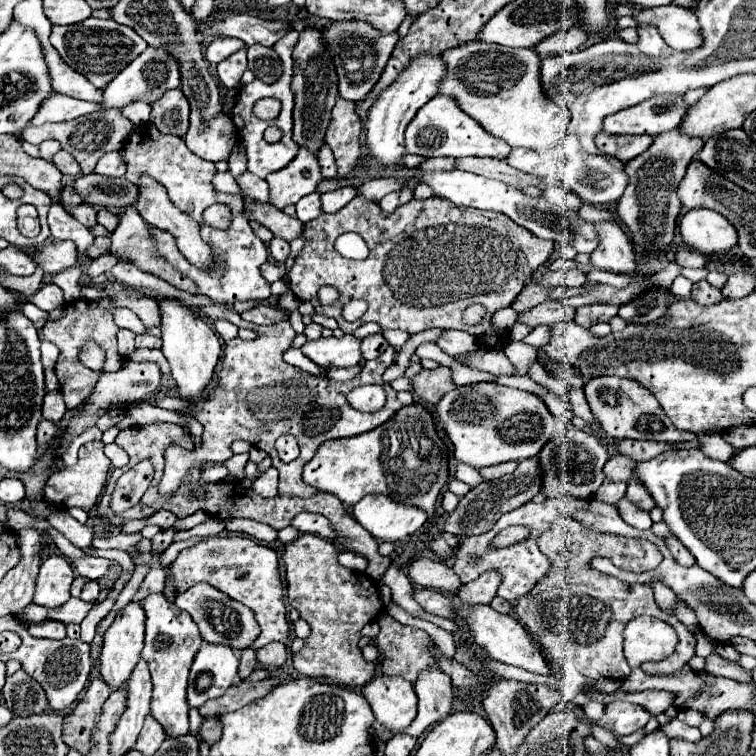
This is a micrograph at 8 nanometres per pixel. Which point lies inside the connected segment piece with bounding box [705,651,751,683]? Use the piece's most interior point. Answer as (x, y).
(716, 665)

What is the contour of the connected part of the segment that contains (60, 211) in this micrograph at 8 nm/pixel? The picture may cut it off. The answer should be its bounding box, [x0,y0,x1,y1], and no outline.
[49,203,93,261]

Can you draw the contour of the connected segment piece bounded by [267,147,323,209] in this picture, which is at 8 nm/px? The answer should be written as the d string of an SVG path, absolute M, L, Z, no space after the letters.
M301 147L299 155L285 169L267 175L269 203L277 209L295 205L301 197L313 193L321 179L317 157L309 149Z

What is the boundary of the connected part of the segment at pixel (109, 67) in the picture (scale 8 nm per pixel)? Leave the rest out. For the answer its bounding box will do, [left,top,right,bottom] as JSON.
[51,17,147,89]

